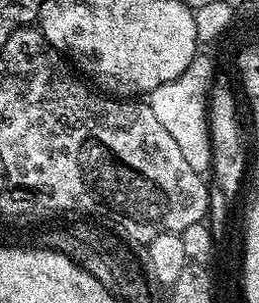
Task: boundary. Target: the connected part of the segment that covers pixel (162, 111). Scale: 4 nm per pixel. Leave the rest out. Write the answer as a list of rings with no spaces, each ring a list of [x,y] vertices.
[[[198,53],[191,61],[191,65],[187,65],[187,69],[183,69],[183,73],[175,77],[175,81],[167,81],[167,85],[159,85],[159,89],[150,91],[147,96],[151,113],[155,113],[159,125],[167,129],[168,135],[175,140],[175,145],[179,145],[187,165],[191,165],[191,169],[195,169],[198,173],[208,172],[212,165],[208,101],[214,76],[212,57],[205,53]]]

